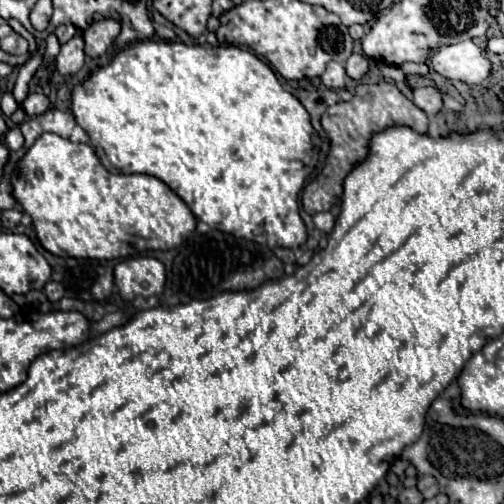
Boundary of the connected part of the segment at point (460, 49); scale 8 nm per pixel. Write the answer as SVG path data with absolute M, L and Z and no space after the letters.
M472 40L442 46L430 56L430 66L448 80L466 84L480 84L490 74L490 60Z

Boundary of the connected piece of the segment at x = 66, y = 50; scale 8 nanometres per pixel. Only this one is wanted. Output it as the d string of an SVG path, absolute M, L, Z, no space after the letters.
M76 34L68 44L60 48L60 54L56 56L56 68L62 74L76 74L84 64L84 38L82 34Z

